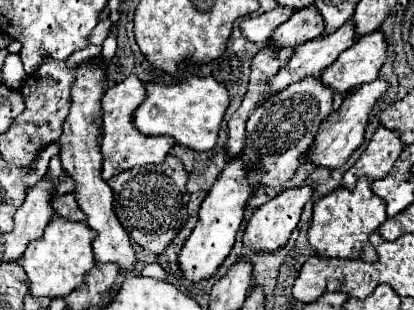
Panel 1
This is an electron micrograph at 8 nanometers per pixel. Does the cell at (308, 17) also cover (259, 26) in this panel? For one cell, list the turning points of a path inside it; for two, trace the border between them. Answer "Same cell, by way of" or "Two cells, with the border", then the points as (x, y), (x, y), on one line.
Two cells, with the border (271, 39), (273, 32), (277, 30), (277, 28), (279, 28), (281, 24), (284, 24), (287, 20), (289, 20), (289, 18), (296, 11)

